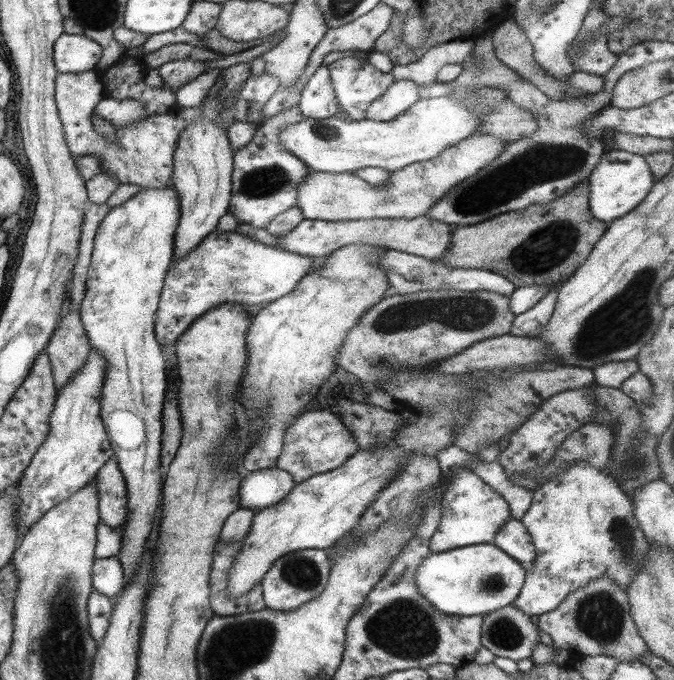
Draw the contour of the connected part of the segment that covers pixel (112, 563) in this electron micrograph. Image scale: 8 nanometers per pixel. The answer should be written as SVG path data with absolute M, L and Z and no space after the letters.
M117 558L95 559L92 565L92 589L103 596L116 598L124 588L123 571Z

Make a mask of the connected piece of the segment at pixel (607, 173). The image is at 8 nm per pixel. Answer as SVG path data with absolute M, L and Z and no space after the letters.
M610 150L601 154L600 161L590 172L588 207L591 214L601 222L610 221L631 212L645 200L655 184L652 172L644 161L644 156L631 154L625 150Z

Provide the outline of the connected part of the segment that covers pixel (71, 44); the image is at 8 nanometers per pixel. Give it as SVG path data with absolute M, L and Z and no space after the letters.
M63 33L53 43L52 60L56 73L95 70L101 59L101 46L83 34Z

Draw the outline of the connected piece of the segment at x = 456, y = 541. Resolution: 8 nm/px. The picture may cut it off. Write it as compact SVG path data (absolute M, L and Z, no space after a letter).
M456 466L449 470L452 470L452 481L441 494L440 521L429 540L430 554L475 544L491 544L497 530L511 517L506 500L487 486L473 471Z

